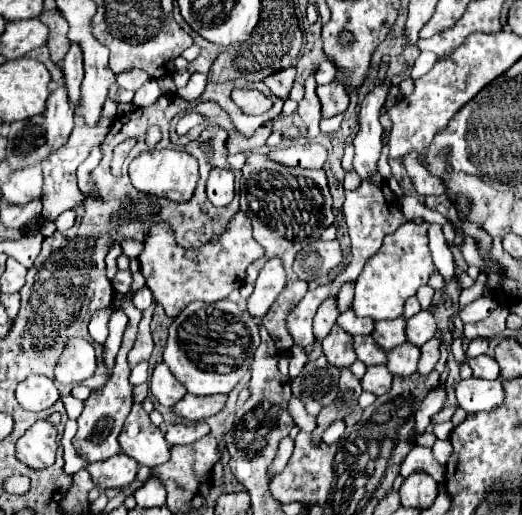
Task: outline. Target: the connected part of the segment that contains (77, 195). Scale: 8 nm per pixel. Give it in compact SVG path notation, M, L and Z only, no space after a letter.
M101 118L95 128L81 128L77 124L73 128L73 134L67 140L67 144L63 144L55 154L49 154L41 162L41 166L43 166L43 178L45 178L45 184L43 184L43 216L45 216L45 220L51 220L53 222L55 216L59 216L63 210L73 208L73 204L79 204L81 202L81 192L77 190L75 170L87 158L89 150L93 146L101 144L101 140L105 138L109 126L111 126L111 120L109 118Z

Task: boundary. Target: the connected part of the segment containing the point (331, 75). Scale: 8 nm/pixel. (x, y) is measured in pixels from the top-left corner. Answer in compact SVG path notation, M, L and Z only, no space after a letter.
M323 60L319 64L319 68L317 68L315 78L317 78L317 84L329 84L329 82L333 82L335 80L335 66L329 60Z

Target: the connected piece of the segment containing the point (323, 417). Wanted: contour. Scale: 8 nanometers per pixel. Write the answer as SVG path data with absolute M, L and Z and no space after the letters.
M343 370L339 378L339 396L317 414L317 428L311 432L311 442L315 448L321 444L321 434L329 428L329 424L339 418L343 420L357 406L359 394L361 382L351 374L351 370Z

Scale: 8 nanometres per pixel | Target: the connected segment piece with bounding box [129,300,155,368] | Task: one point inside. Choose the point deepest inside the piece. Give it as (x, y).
(144, 344)

